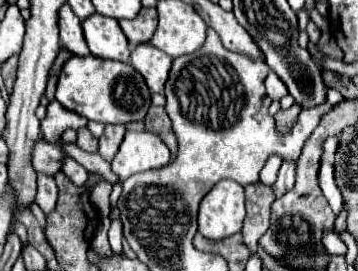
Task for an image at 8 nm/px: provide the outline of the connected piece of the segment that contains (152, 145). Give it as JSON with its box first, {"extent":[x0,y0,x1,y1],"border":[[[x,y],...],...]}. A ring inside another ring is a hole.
{"extent":[112,132,170,180],"border":[[[126,132],[124,142],[118,154],[112,160],[112,170],[120,176],[120,180],[144,172],[166,166],[170,160],[168,146],[152,132]]]}

